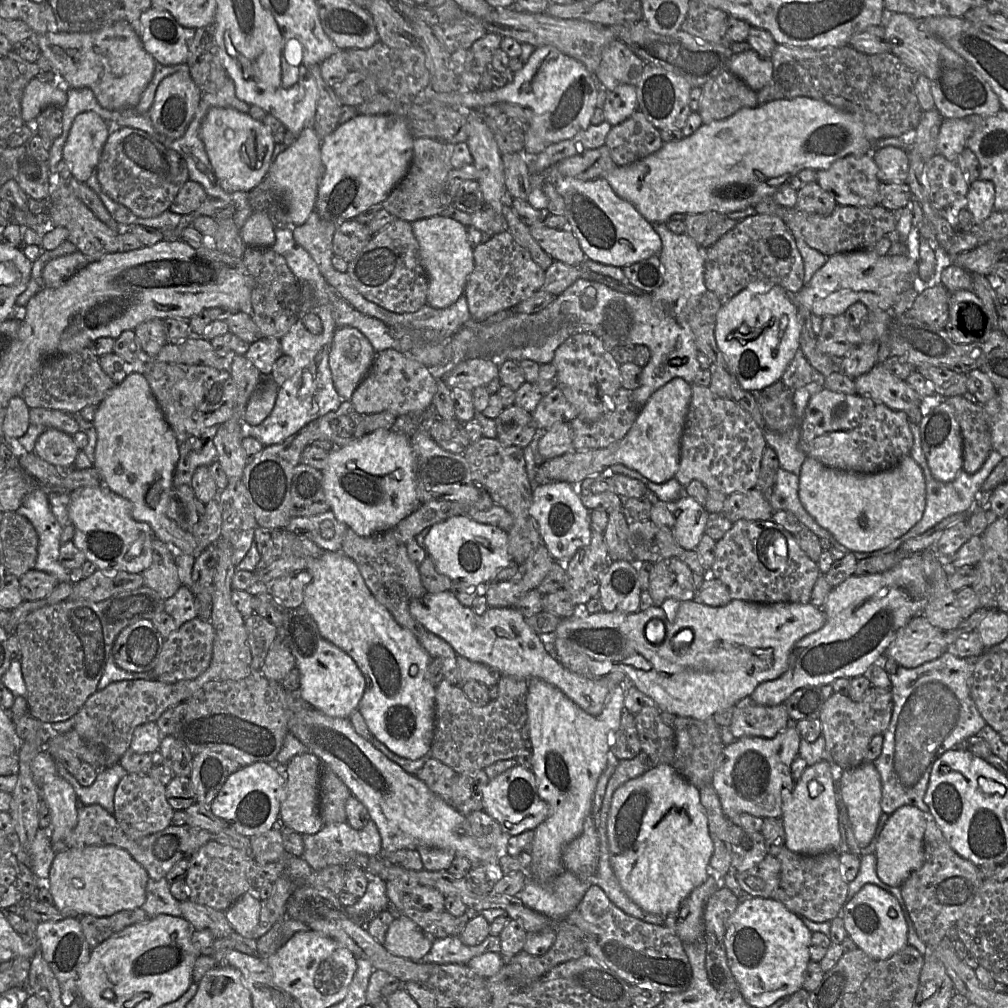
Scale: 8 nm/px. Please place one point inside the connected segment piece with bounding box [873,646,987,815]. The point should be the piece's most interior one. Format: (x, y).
(933, 711)

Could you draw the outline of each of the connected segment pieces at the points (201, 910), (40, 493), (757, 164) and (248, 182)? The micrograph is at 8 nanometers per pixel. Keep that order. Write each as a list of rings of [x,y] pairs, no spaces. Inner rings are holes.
[[[190,899],[180,902],[180,908],[181,916],[195,930],[209,930],[216,938],[223,938],[234,933],[223,911],[197,904]]]
[[[34,481],[32,488],[16,511],[34,526],[38,537],[38,556],[35,569],[55,576],[58,582],[70,582],[69,571],[59,561],[61,526],[53,515],[48,496]]]
[[[810,97],[782,98],[772,102],[757,105],[754,108],[742,108],[733,115],[723,120],[711,121],[702,124],[693,134],[674,142],[664,143],[662,147],[649,156],[638,160],[627,166],[617,166],[604,177],[615,193],[632,203],[636,209],[651,224],[667,223],[674,213],[697,214],[709,211],[728,214],[731,212],[745,210],[753,207],[764,198],[771,197],[773,193],[783,184],[788,183],[789,179],[805,168],[817,170],[827,170],[831,164],[839,158],[847,155],[863,155],[873,152],[873,144],[864,135],[862,124],[854,116],[843,112],[834,106]]]
[[[213,107],[202,121],[200,135],[214,174],[226,192],[249,192],[266,178],[276,143],[262,121],[233,108]]]

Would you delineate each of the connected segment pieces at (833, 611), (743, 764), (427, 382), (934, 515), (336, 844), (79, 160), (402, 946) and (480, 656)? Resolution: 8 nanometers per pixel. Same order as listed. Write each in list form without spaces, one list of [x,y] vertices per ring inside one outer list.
[[[922,552],[907,555],[895,567],[885,572],[849,577],[832,588],[829,593],[822,607],[826,617],[824,626],[794,644],[789,656],[787,671],[775,680],[758,685],[750,697],[759,705],[777,706],[784,703],[798,689],[831,685],[838,678],[852,679],[866,675],[868,670],[880,661],[881,656],[894,640],[897,631],[923,611],[929,596],[930,585],[924,571]]]
[[[791,723],[772,739],[744,737],[725,746],[711,785],[729,821],[741,813],[763,819],[782,817],[783,803],[795,787],[791,765],[799,754],[801,739],[794,723]]]
[[[387,349],[377,354],[370,370],[353,392],[351,402],[362,415],[383,411],[397,416],[424,412],[432,405],[436,383],[437,380],[425,365],[399,350]]]
[[[910,422],[910,429],[913,435],[913,445],[910,450],[910,455],[912,458],[917,462],[917,464],[921,467],[925,486],[926,486],[926,506],[923,513],[921,520],[915,524],[908,532],[906,532],[901,537],[894,540],[891,544],[882,548],[880,550],[874,550],[870,552],[870,555],[878,556],[878,555],[885,555],[890,552],[896,551],[906,540],[919,536],[926,532],[927,530],[931,529],[939,522],[944,520],[945,518],[966,511],[977,499],[977,496],[981,492],[981,488],[983,483],[989,477],[993,469],[997,466],[997,464],[1003,459],[1002,455],[997,450],[992,450],[989,454],[987,460],[985,461],[982,468],[974,474],[968,474],[964,470],[961,470],[957,477],[949,483],[944,483],[936,480],[927,463],[927,459],[925,457],[922,444],[921,444],[921,437],[920,437],[920,425]]]
[[[373,820],[361,830],[352,828],[348,822],[325,824],[315,834],[301,834],[304,851],[301,857],[290,856],[285,873],[293,880],[306,880],[313,871],[319,871],[327,866],[341,865],[346,867],[354,862],[355,855],[375,856],[381,851],[381,836]]]
[[[95,112],[76,116],[63,148],[63,159],[78,181],[85,182],[96,169],[108,136],[106,121]]]
[[[396,914],[383,946],[395,956],[421,962],[430,952],[432,940],[415,922],[404,915]]]
[[[448,590],[434,594],[427,593],[420,599],[410,600],[409,612],[429,632],[446,641],[458,655],[468,658],[471,661],[483,663],[495,669],[501,675],[513,676],[525,680],[541,679],[561,690],[580,708],[593,716],[597,716],[602,712],[609,701],[612,688],[626,678],[625,673],[617,671],[610,673],[606,677],[589,679],[565,668],[550,651],[548,643],[532,629],[522,613],[512,606],[499,608],[489,607],[484,614],[477,614],[472,608],[464,606]]]

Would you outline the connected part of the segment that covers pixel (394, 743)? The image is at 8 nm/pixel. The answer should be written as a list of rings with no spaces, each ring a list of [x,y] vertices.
[[[324,551],[322,555],[314,559],[308,565],[307,570],[311,574],[311,582],[305,587],[304,590],[303,607],[314,619],[321,636],[347,653],[355,661],[358,668],[363,673],[366,681],[366,688],[357,710],[359,710],[359,712],[362,714],[372,736],[378,741],[382,742],[390,751],[400,757],[410,760],[417,760],[425,755],[429,755],[435,728],[436,705],[436,687],[428,679],[428,667],[432,658],[422,647],[418,638],[411,631],[399,625],[391,613],[377,601],[367,587],[356,563],[343,551]]]

